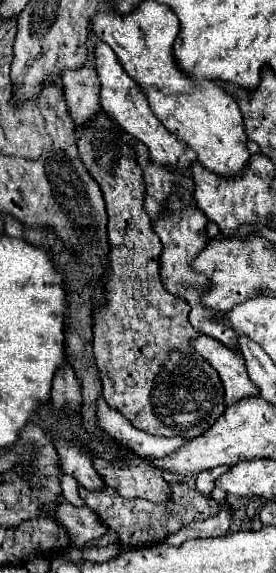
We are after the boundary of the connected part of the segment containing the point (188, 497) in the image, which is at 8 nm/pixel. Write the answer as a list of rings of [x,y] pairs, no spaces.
[[[103,484],[103,488],[99,488],[97,492],[87,492],[87,488],[79,486],[79,496],[85,506],[91,508],[99,516],[99,520],[119,536],[119,546],[123,548],[145,548],[161,544],[181,526],[187,526],[193,520],[215,516],[217,512],[229,508],[227,502],[215,502],[211,496],[189,488],[187,484],[171,484],[171,492],[173,496],[165,500],[165,504],[155,504],[147,500],[125,500],[123,496],[117,496],[117,492],[113,492],[113,488],[109,488],[107,484]]]

